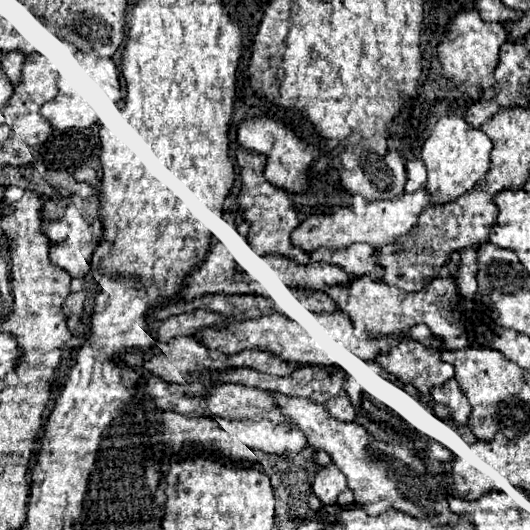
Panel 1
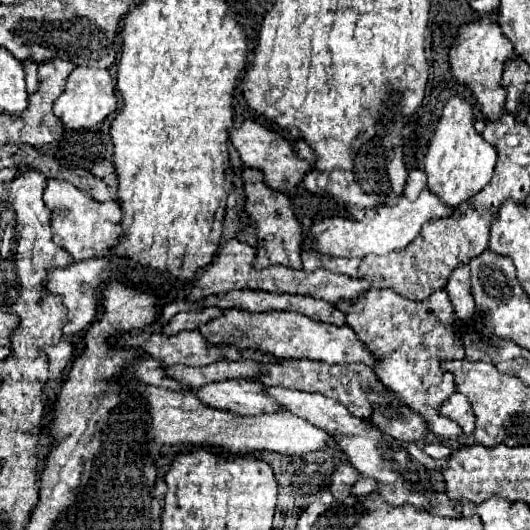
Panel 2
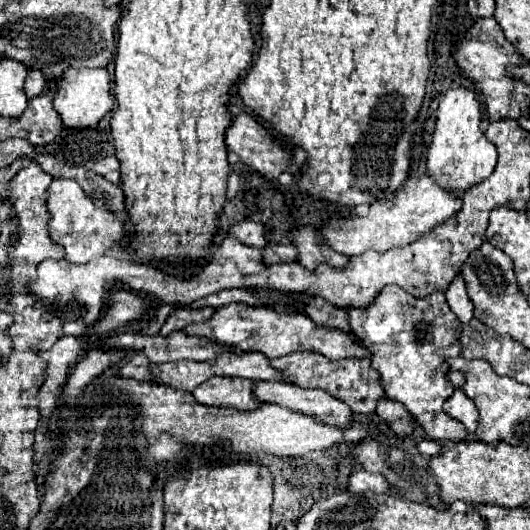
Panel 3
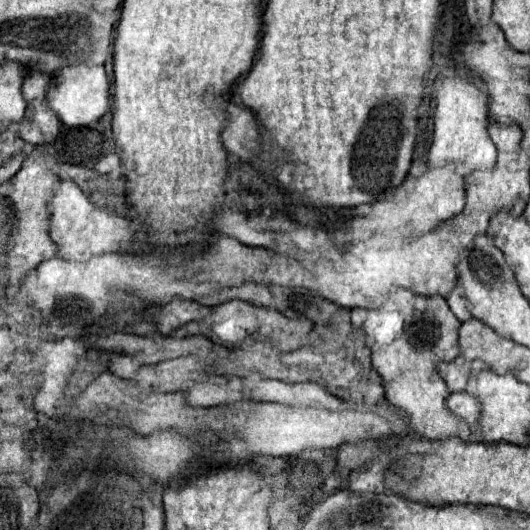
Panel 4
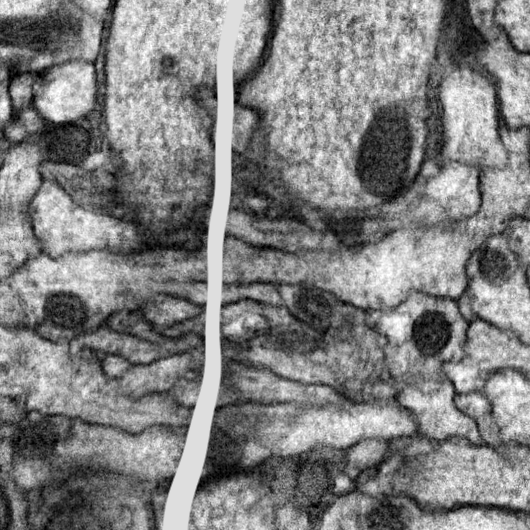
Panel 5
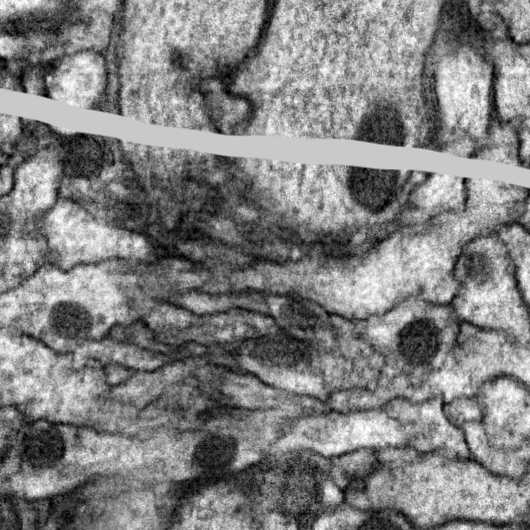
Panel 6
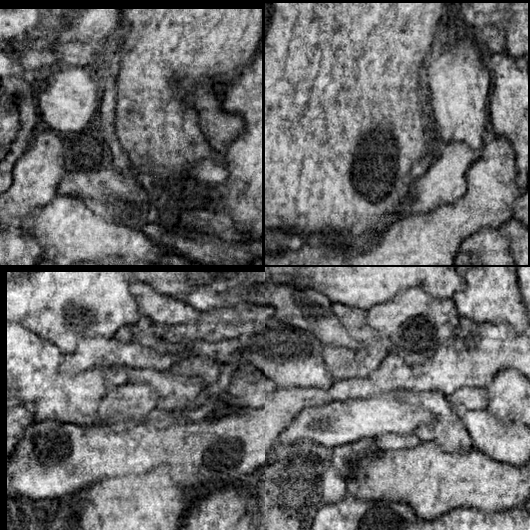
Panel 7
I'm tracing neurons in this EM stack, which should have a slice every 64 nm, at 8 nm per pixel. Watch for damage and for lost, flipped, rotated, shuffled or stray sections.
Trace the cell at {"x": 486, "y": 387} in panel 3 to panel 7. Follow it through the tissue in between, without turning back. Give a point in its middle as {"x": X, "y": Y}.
{"x": 514, "y": 398}

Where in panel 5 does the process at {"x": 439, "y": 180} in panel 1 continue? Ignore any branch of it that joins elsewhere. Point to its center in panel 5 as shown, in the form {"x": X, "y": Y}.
{"x": 469, "y": 98}

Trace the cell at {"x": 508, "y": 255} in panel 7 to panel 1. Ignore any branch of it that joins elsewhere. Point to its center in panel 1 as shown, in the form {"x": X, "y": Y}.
{"x": 509, "y": 296}

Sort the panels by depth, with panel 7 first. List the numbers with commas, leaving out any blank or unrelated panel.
7, 6, 5, 4, 3, 2, 1

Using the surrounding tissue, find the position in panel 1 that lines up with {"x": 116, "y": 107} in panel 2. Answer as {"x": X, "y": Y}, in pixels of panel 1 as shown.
{"x": 117, "y": 94}

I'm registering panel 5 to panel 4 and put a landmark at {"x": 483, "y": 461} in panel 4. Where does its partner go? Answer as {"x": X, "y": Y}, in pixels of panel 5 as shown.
{"x": 493, "y": 462}

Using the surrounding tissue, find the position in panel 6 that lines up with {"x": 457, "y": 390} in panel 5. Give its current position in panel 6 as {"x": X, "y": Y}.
{"x": 447, "y": 400}

